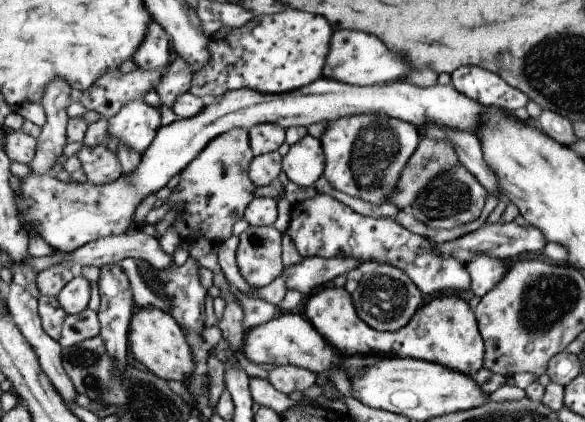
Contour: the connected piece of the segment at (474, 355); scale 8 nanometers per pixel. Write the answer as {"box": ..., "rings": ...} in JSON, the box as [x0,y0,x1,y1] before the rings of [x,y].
{"box":[303,286,483,378],"rings":[[[333,286],[311,292],[304,298],[303,314],[315,332],[343,358],[347,356],[398,357],[439,364],[451,372],[473,378],[482,368],[483,342],[476,326],[474,313],[468,304],[448,296],[433,298],[415,310],[409,324],[393,332],[377,331],[364,324],[351,304],[350,295]]]}

